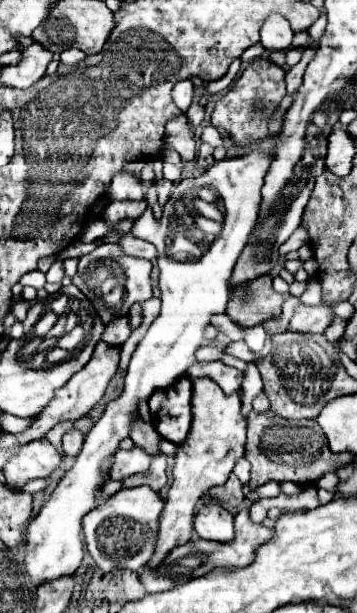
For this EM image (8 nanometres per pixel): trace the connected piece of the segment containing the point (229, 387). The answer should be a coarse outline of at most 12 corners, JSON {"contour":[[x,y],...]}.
{"contour":[[196,362],[190,380],[212,378],[234,394],[242,386],[244,372],[224,362]]}

